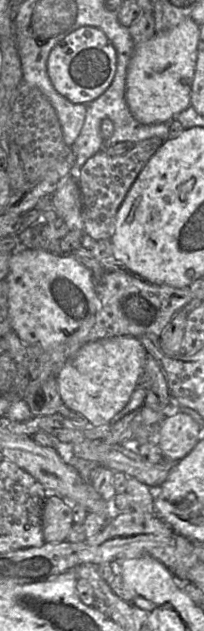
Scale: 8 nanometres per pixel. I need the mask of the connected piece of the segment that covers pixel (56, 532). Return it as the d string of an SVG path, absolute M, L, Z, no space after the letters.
M49 495L42 514L44 541L47 543L66 541L73 524L71 504L59 496Z

